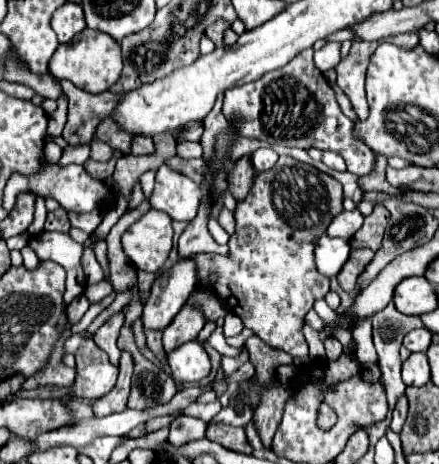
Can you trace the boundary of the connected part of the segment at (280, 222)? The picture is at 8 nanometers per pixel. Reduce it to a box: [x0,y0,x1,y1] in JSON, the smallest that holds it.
[194,156,342,358]

